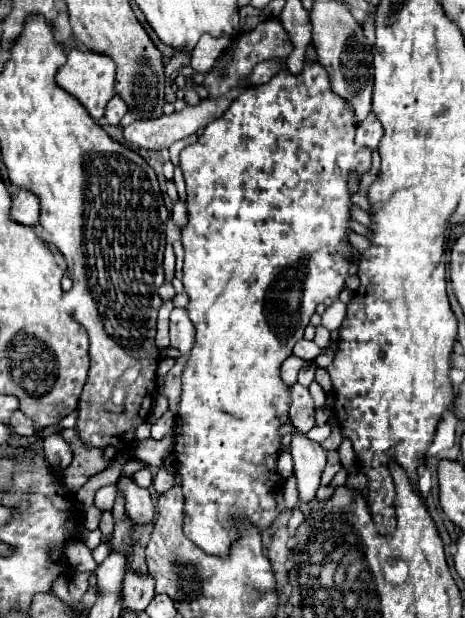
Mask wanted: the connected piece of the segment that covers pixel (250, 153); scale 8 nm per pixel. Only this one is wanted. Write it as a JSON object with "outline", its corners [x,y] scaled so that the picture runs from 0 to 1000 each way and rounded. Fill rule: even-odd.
{"outline":[[[572,31],[555,37],[542,50],[529,50],[520,57],[508,57],[495,79],[469,92],[469,108],[456,108],[434,131],[434,141],[447,144],[452,157],[486,154],[508,144],[512,157],[495,167],[495,173],[456,199],[443,202],[439,218],[426,222],[417,235],[404,235],[387,248],[387,270],[396,277],[396,296],[400,296],[400,332],[404,332],[404,358],[391,367],[391,396],[396,396],[396,429],[391,458],[396,471],[409,481],[404,490],[404,510],[409,519],[422,529],[422,558],[404,578],[404,587],[391,604],[391,646],[387,646],[387,662],[378,672],[378,694],[374,694],[374,746],[378,746],[378,762],[391,769],[391,798],[400,807],[400,840],[396,840],[396,866],[417,875],[434,892],[456,895],[456,898],[482,898],[490,895],[495,879],[508,872],[508,859],[495,846],[495,837],[503,830],[520,830],[538,846],[546,846],[559,859],[572,859],[585,843],[598,833],[598,817],[589,811],[589,788],[594,782],[581,782],[585,765],[594,762],[594,746],[602,736],[602,704],[598,691],[615,684],[619,678],[619,655],[624,655],[624,639],[619,639],[619,623],[606,620],[602,613],[602,591],[606,584],[628,574],[628,561],[637,552],[649,549],[658,526],[667,523],[667,510],[680,506],[684,494],[692,494],[701,484],[723,487],[727,474],[740,464],[740,455],[748,448],[748,432],[753,432],[753,413],[757,413],[757,396],[748,390],[748,380],[757,377],[753,358],[757,358],[757,312],[748,303],[753,286],[778,290],[787,277],[800,270],[800,241],[791,238],[766,238],[761,218],[766,218],[766,189],[757,170],[723,154],[714,147],[714,134],[705,125],[705,115],[697,112],[692,102],[684,99],[658,99],[654,108],[641,121],[624,118],[615,108],[619,89],[632,83],[632,73],[624,66],[619,50],[602,37],[602,31]],[[598,95],[606,112],[594,118],[576,134],[568,138],[525,138],[525,131],[538,125],[542,112],[563,102]]]}

